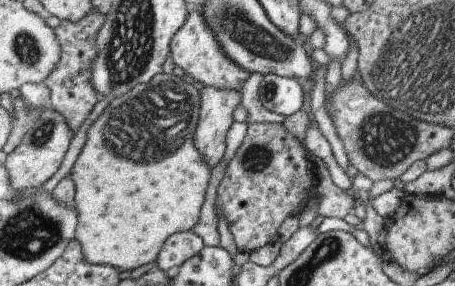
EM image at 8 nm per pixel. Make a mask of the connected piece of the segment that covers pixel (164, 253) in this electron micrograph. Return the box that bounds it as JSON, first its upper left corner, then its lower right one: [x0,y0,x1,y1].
[155,229,204,270]

